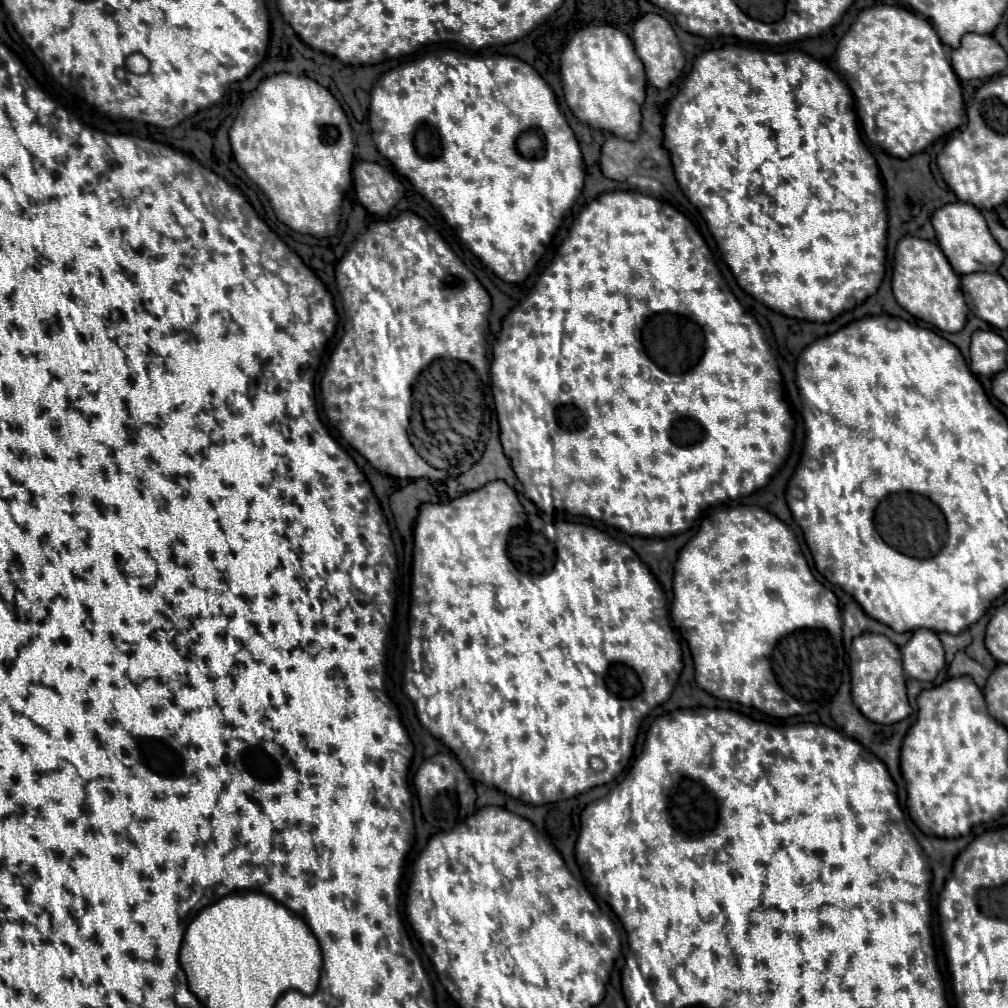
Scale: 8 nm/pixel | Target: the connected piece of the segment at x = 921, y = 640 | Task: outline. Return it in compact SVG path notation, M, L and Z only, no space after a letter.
M919 628L911 640L901 648L903 670L917 680L933 680L945 664L943 644L933 630Z

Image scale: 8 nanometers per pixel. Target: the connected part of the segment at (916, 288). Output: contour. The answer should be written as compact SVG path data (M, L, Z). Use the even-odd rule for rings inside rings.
M917 236L901 238L895 250L891 286L897 302L915 318L933 324L941 332L959 332L965 326L967 306L961 292L961 278L953 272L949 260L935 242Z

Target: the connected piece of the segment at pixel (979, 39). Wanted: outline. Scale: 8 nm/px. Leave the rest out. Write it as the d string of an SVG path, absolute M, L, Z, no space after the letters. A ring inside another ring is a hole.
M969 32L961 38L961 46L951 50L951 64L961 80L987 78L1007 66L1007 52L993 36Z

